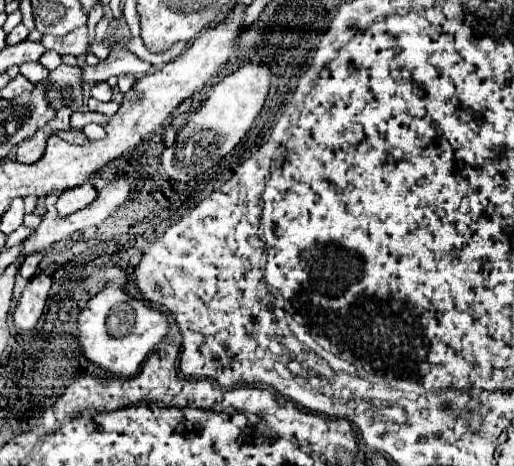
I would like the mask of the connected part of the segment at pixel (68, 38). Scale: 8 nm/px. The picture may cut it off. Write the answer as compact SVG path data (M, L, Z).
M82 26L82 28L66 34L66 36L60 36L60 38L44 34L42 44L46 50L56 50L60 56L64 56L64 54L84 56L86 46L88 46L88 30L86 30L86 26Z

